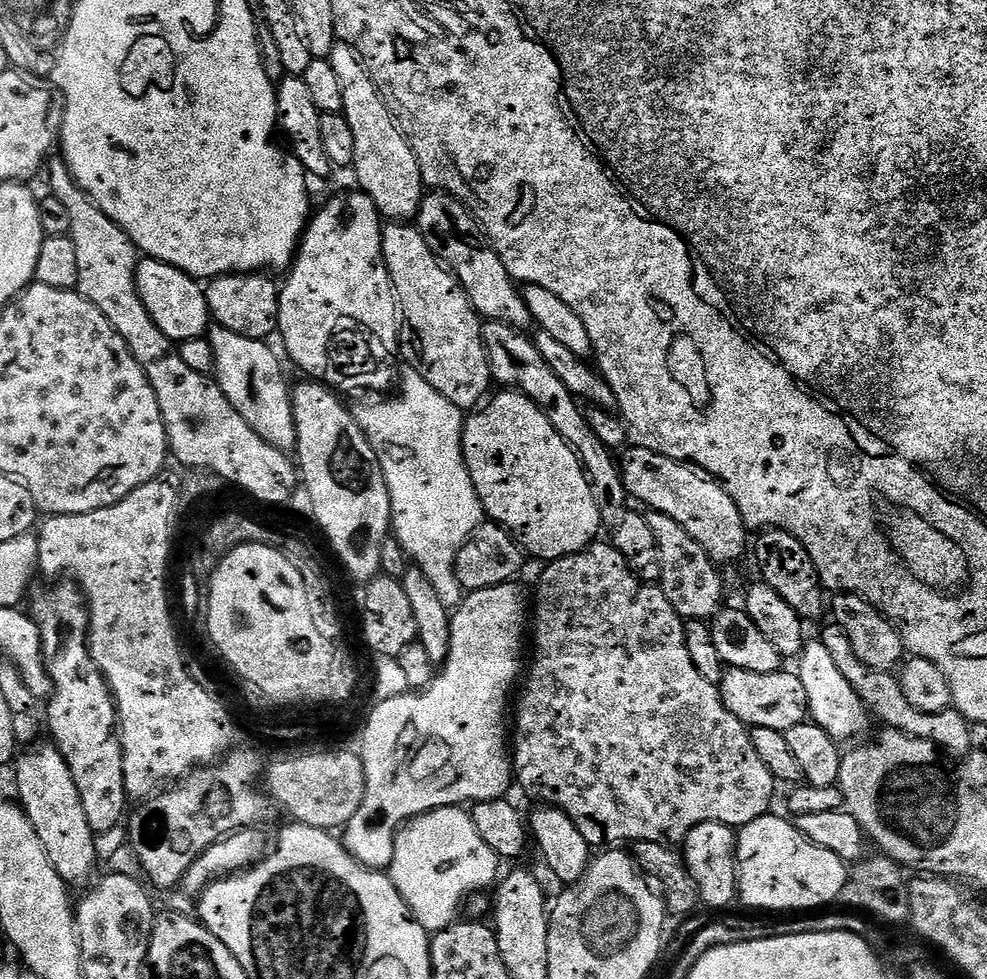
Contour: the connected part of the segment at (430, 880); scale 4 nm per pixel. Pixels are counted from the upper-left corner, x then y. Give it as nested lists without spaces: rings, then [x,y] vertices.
[[[457,806],[423,812],[397,832],[390,875],[398,894],[402,894],[406,906],[411,910],[412,919],[418,921],[429,934],[435,934],[457,923],[456,907],[460,904],[460,884],[495,885],[501,875],[500,867],[500,857],[494,854],[494,850],[490,850],[490,846],[486,846],[471,815],[463,807]]]

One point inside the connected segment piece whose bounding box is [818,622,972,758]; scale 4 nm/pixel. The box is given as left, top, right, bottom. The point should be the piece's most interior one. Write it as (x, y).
(881, 692)

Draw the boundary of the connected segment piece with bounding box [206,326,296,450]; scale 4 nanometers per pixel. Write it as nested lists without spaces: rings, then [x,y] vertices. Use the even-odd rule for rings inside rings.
[[[219,326],[213,327],[206,338],[214,350],[216,363],[215,379],[222,394],[236,407],[238,414],[263,440],[276,448],[292,450],[296,447],[296,423],[292,413],[292,393],[290,383],[284,377],[284,368],[271,348],[271,343],[254,338],[242,338]]]

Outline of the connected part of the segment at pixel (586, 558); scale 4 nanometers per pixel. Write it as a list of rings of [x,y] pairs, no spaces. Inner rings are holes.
[[[593,542],[593,543],[591,543],[591,544],[589,544],[589,545],[588,545],[588,547],[586,547],[586,548],[583,548],[583,549],[582,549],[582,550],[581,550],[581,552],[575,552],[575,553],[574,553],[574,554],[570,554],[570,555],[569,555],[569,556],[563,556],[563,557],[562,557],[562,558],[558,558],[558,559],[557,559],[557,560],[554,560],[554,561],[551,561],[551,563],[549,563],[549,564],[548,564],[548,565],[547,565],[547,567],[545,567],[545,568],[548,568],[548,569],[546,569],[546,570],[545,570],[545,572],[544,572],[544,573],[542,573],[542,574],[541,574],[541,576],[540,576],[540,581],[538,581],[538,582],[537,582],[537,584],[536,584],[536,613],[534,613],[534,614],[533,614],[533,616],[532,616],[532,613],[531,613],[531,616],[530,616],[530,652],[531,652],[531,648],[532,648],[532,661],[530,661],[530,662],[529,662],[529,664],[528,664],[528,661],[527,661],[527,664],[526,664],[526,671],[525,671],[525,672],[524,672],[524,673],[523,673],[523,676],[522,676],[522,683],[521,683],[521,684],[520,684],[520,685],[519,685],[519,688],[518,688],[518,696],[519,696],[519,692],[520,692],[520,701],[518,701],[518,702],[517,702],[517,704],[516,704],[516,701],[515,701],[515,704],[514,704],[514,716],[515,716],[515,712],[516,712],[516,728],[515,728],[515,724],[514,724],[514,739],[513,739],[513,740],[512,740],[512,741],[511,741],[511,744],[510,744],[510,755],[511,755],[511,757],[512,757],[512,766],[513,766],[513,769],[514,769],[514,780],[515,780],[515,783],[516,783],[516,784],[517,784],[517,785],[519,785],[519,784],[521,784],[521,786],[522,786],[522,787],[524,787],[524,788],[529,788],[529,790],[530,790],[530,791],[532,791],[532,792],[533,792],[533,794],[534,794],[534,795],[536,795],[536,796],[537,796],[537,798],[538,798],[538,799],[540,799],[540,800],[537,800],[537,801],[540,801],[540,802],[543,802],[543,803],[544,803],[544,804],[545,804],[545,805],[548,805],[548,806],[551,806],[551,807],[553,807],[553,808],[560,808],[560,809],[561,809],[561,810],[563,810],[563,811],[564,811],[564,813],[566,813],[566,814],[567,814],[567,815],[568,815],[568,817],[569,817],[569,818],[570,818],[570,822],[574,822],[574,826],[578,826],[578,834],[582,834],[582,838],[586,838],[586,842],[587,842],[587,843],[588,843],[588,844],[589,844],[589,845],[590,845],[590,846],[596,846],[596,844],[604,844],[604,845],[600,845],[600,846],[616,846],[616,845],[619,845],[619,844],[616,844],[616,843],[618,843],[618,842],[619,842],[619,840],[632,840],[632,841],[631,841],[631,842],[639,842],[639,841],[641,841],[641,840],[645,840],[645,841],[646,841],[646,842],[658,842],[658,843],[659,843],[659,844],[666,844],[666,845],[669,845],[669,846],[676,846],[676,845],[679,845],[679,844],[680,844],[680,843],[681,843],[681,841],[683,841],[683,839],[684,839],[684,837],[685,837],[685,836],[687,836],[687,835],[688,835],[688,832],[689,832],[689,830],[691,830],[691,829],[692,829],[692,828],[693,828],[693,827],[694,827],[694,826],[698,826],[698,825],[699,825],[699,824],[701,824],[701,823],[702,823],[702,822],[722,822],[722,823],[723,823],[723,824],[725,824],[725,825],[726,825],[726,826],[730,826],[730,827],[731,827],[731,828],[733,828],[733,830],[739,830],[739,829],[741,829],[741,828],[743,828],[743,827],[744,827],[744,825],[745,825],[745,824],[749,824],[749,823],[750,823],[750,822],[754,822],[754,818],[762,818],[762,817],[763,817],[763,816],[766,816],[766,815],[769,815],[769,812],[770,812],[770,809],[771,809],[771,808],[768,808],[768,807],[770,807],[770,806],[771,806],[771,804],[772,804],[772,795],[774,795],[774,794],[775,794],[775,792],[776,792],[776,788],[777,788],[777,789],[778,789],[778,781],[776,781],[776,780],[775,780],[775,778],[773,778],[773,776],[772,776],[772,775],[771,775],[771,774],[770,774],[770,770],[766,770],[766,766],[765,766],[765,764],[764,764],[764,763],[762,763],[762,758],[758,758],[758,753],[757,753],[757,752],[755,752],[755,751],[754,751],[754,742],[753,742],[753,741],[752,741],[752,734],[751,734],[751,731],[749,731],[749,729],[748,729],[748,728],[747,728],[747,727],[746,727],[746,725],[744,725],[744,724],[743,724],[743,723],[742,723],[742,721],[740,721],[740,720],[739,720],[739,719],[738,719],[738,718],[734,718],[734,714],[730,714],[730,710],[726,710],[726,706],[725,706],[725,705],[724,705],[724,703],[723,703],[723,702],[722,702],[722,698],[721,698],[721,697],[720,697],[720,689],[719,689],[719,687],[717,687],[717,685],[715,685],[715,684],[711,684],[711,683],[710,683],[710,682],[706,682],[706,678],[702,678],[702,674],[698,674],[698,670],[697,670],[697,668],[695,668],[695,667],[694,667],[694,661],[692,661],[692,659],[691,659],[691,658],[690,658],[690,650],[686,650],[686,634],[685,634],[685,633],[684,633],[684,625],[685,625],[685,623],[686,623],[686,621],[684,621],[684,619],[682,619],[682,617],[681,617],[681,616],[680,616],[680,615],[678,615],[678,614],[677,614],[677,612],[676,612],[676,611],[675,611],[675,610],[674,610],[674,606],[670,606],[670,602],[669,602],[669,601],[668,601],[668,599],[667,599],[667,598],[666,598],[666,594],[665,594],[665,593],[664,593],[664,592],[663,592],[663,591],[662,591],[662,589],[660,589],[660,588],[659,588],[659,586],[657,586],[657,585],[656,585],[656,584],[655,584],[655,583],[652,583],[652,582],[645,582],[645,581],[643,581],[643,580],[640,580],[640,579],[639,579],[639,578],[638,578],[638,577],[636,577],[636,575],[635,575],[635,574],[634,574],[634,570],[630,570],[630,566],[626,566],[626,558],[622,558],[622,554],[618,554],[618,550],[617,550],[617,549],[616,549],[616,548],[615,548],[615,547],[614,547],[614,545],[613,545],[613,544],[611,544],[611,543],[610,543],[610,542],[604,542],[604,544],[600,544],[600,543],[601,543],[601,542]]]

